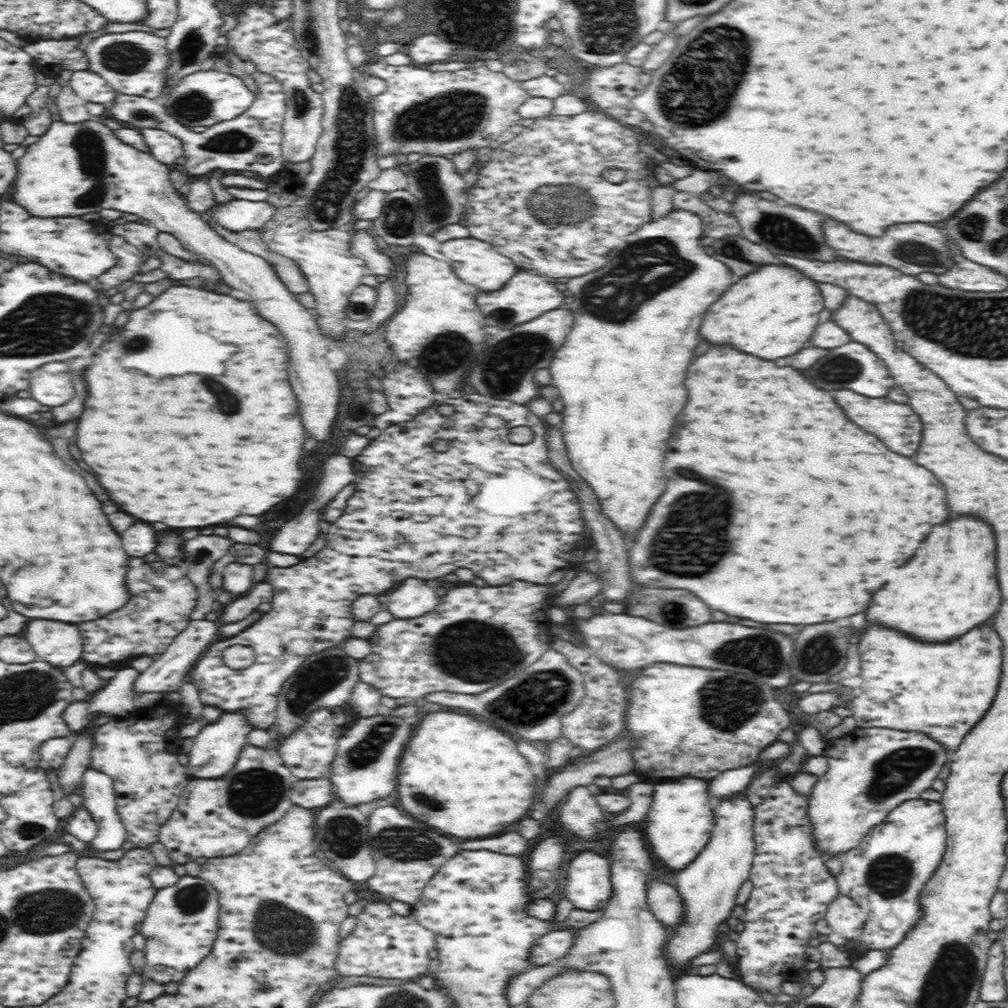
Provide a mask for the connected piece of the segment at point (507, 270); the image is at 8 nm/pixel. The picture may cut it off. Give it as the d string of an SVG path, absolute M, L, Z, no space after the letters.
M458 238L441 242L440 254L455 272L455 275L466 284L478 288L481 292L498 292L506 286L508 280L518 272L514 261L500 254L494 246L475 238Z

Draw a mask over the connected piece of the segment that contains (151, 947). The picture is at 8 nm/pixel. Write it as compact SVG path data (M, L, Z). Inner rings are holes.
M185 875L174 886L157 889L140 928L146 939L140 976L156 984L179 983L208 956L216 938L218 909L217 892L202 878Z

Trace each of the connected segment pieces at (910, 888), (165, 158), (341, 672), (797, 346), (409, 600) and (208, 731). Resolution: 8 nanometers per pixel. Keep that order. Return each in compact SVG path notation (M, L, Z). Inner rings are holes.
M916 799L909 800L900 804L900 806L894 808L888 814L887 819L884 820L883 823L880 823L876 827L872 827L865 835L864 838L860 841L860 844L850 852L844 852L842 855L837 855L837 859L840 861L842 865L842 871L840 872L840 876L836 879L837 887L840 893L851 896L852 899L856 901L860 905L860 908L868 914L866 916L866 920L864 920L864 924L862 924L862 928L860 928L860 932L856 932L854 936L850 936L850 938L846 938L846 936L842 936L843 939L848 940L848 942L852 942L852 944L856 944L856 948L850 948L848 950L848 956L854 961L859 957L860 954L868 951L891 951L892 948L898 946L904 939L907 938L908 932L912 930L912 928L916 927L916 924L919 924L920 920L924 918L924 909L923 905L920 904L920 896L924 890L924 886L928 880L932 878L932 875L936 873L936 870L940 867L940 863L943 861L944 853L946 852L947 847L947 834L945 829L945 814L943 813L943 807L941 803L931 800L924 799Z
M144 128L139 132L145 139L150 154L162 164L172 164L180 156L184 156L183 143L180 138L158 128Z
M343 646L322 650L305 659L279 692L277 719L271 729L271 732L276 734L276 744L293 736L298 728L302 728L314 710L332 710L336 706L348 704L354 686L360 681L359 662L350 658Z
M778 262L760 268L756 274L750 274L728 288L728 292L708 308L697 335L710 346L728 346L736 352L774 362L808 346L806 342L818 326L820 312L822 296L818 296L814 282L808 282L790 266L786 268Z
M410 579L388 593L385 607L396 620L415 620L438 606L438 594L421 580Z
M222 714L216 722L205 723L198 736L192 738L188 752L187 775L192 779L216 780L226 776L238 760L241 750L246 746L246 737L252 732L252 727L245 722L243 716Z

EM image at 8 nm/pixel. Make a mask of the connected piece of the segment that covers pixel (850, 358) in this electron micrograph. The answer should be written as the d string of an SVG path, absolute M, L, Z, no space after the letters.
M850 341L838 348L826 350L826 354L808 370L808 378L822 390L846 388L846 390L852 390L857 395L866 396L868 399L880 399L885 398L892 386L896 384L887 364L878 359L863 344Z

